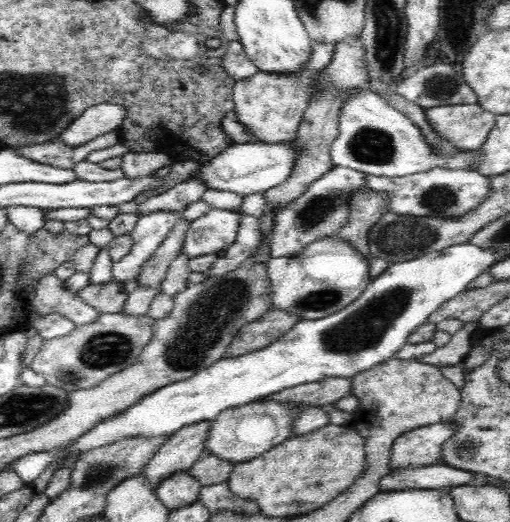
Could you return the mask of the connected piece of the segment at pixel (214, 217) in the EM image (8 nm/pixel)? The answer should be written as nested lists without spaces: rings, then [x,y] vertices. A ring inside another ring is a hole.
[[[212,209],[190,222],[182,253],[188,257],[214,254],[228,249],[238,236],[241,210]]]

